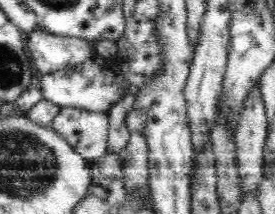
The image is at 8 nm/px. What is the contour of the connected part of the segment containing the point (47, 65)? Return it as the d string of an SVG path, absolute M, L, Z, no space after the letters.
M36 27L28 33L25 46L33 66L43 74L50 74L90 58L94 53L91 44L86 39L52 34Z

